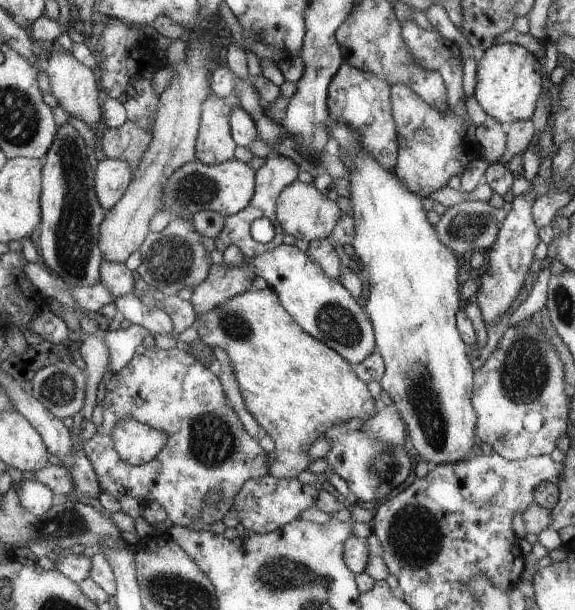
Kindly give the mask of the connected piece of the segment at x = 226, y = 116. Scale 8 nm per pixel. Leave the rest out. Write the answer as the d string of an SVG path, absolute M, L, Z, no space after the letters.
M235 86L228 97L219 97L213 94L203 105L204 113L202 114L201 132L198 134L196 160L206 165L221 164L228 160L233 160L235 153L235 141L230 133L230 118L236 108L240 107L242 91Z

